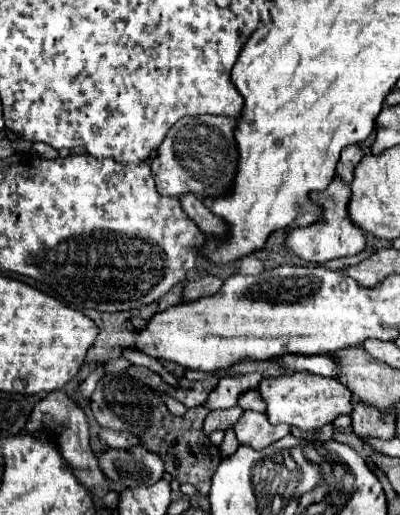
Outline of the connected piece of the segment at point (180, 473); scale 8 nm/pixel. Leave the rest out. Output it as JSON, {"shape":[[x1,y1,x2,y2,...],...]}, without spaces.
{"shape":[[119,373,105,375,97,383,91,395,91,411,101,427,137,433,137,437,141,437,141,445,165,461,165,469,173,475,173,479,179,483,193,483,201,495,207,497,211,477,221,461,219,449,203,433,203,421,209,413,207,405,191,407,183,417,173,417,173,413,153,389,127,373]]}

